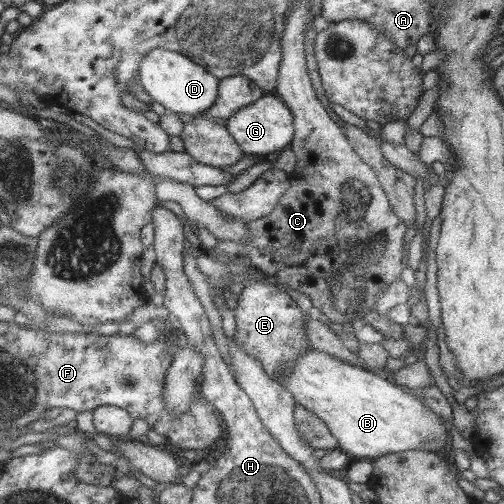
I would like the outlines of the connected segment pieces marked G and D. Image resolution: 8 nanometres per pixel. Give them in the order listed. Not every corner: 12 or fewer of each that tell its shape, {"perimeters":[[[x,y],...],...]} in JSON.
{"perimeters":[[[273,94],[233,112],[225,128],[244,154],[286,148],[293,126]],[[153,48],[141,88],[167,113],[205,115],[219,78],[181,53]]]}

